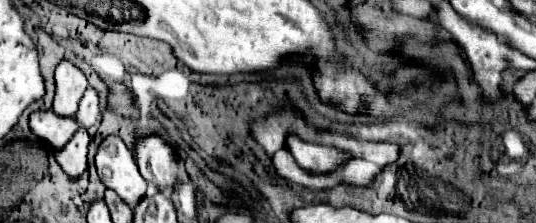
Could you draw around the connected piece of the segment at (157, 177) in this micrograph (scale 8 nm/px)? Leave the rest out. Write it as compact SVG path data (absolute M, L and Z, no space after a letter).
M157 134L137 136L133 152L137 156L141 176L147 182L155 184L157 190L169 192L171 186L175 186L175 182L187 180L183 160L161 136Z

